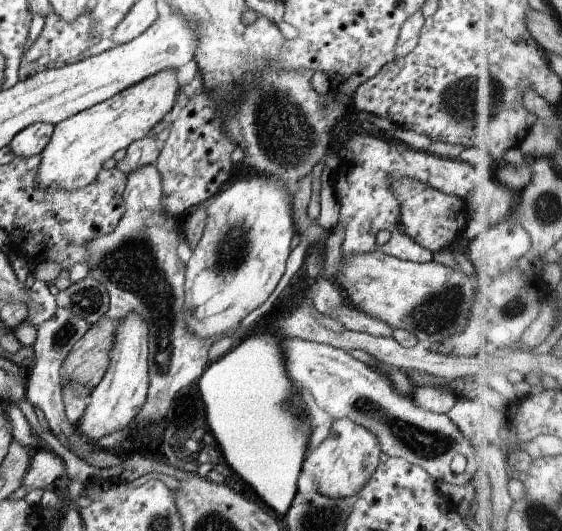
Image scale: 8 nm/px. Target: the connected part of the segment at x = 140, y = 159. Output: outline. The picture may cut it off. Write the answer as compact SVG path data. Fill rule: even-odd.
M145 137L142 140L138 140L138 142L130 144L124 160L117 162L117 168L127 177L132 172L144 168L144 166L153 165L154 162L157 162L161 152L158 150L158 144L156 144L157 139L158 137Z

